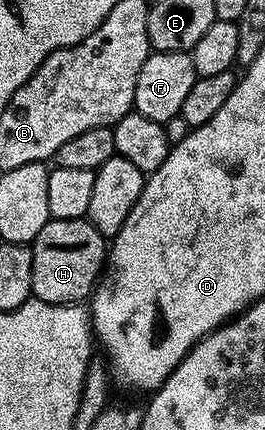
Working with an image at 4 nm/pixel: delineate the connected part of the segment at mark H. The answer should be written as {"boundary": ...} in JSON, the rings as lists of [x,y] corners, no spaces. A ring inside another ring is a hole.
{"boundary":[[[52,218],[30,243],[33,252],[31,293],[43,302],[79,304],[90,299],[105,270],[108,239],[87,218]]]}

